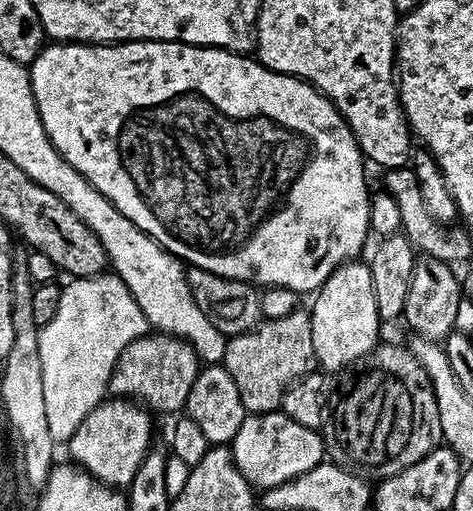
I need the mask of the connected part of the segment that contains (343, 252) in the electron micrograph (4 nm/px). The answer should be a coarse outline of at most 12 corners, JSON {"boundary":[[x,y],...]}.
{"boundary":[[47,44],[49,140],[188,267],[318,291],[371,234],[309,83]]}

